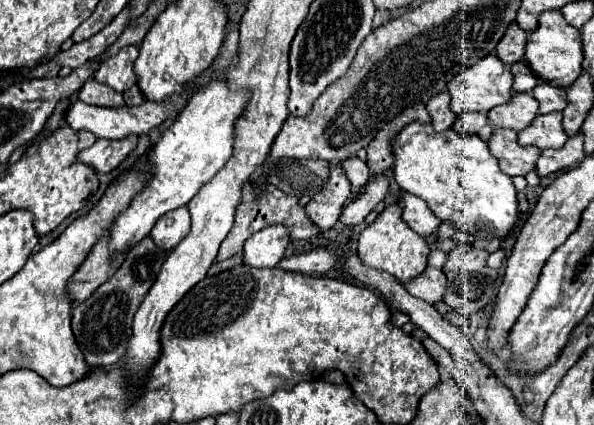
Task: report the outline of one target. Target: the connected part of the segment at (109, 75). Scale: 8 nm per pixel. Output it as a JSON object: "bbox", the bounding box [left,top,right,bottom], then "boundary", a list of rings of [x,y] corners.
{"bbox":[94,46,138,92],"boundary":[[[136,46],[122,48],[116,56],[102,62],[94,80],[108,84],[110,88],[114,88],[118,92],[126,92],[130,86],[136,84],[136,74],[134,74],[136,58],[138,58]]]}

